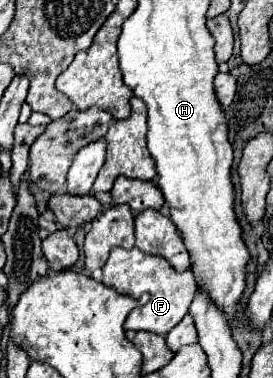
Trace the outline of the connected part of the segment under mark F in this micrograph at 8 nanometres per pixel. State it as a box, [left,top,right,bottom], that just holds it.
[102,248,196,334]

